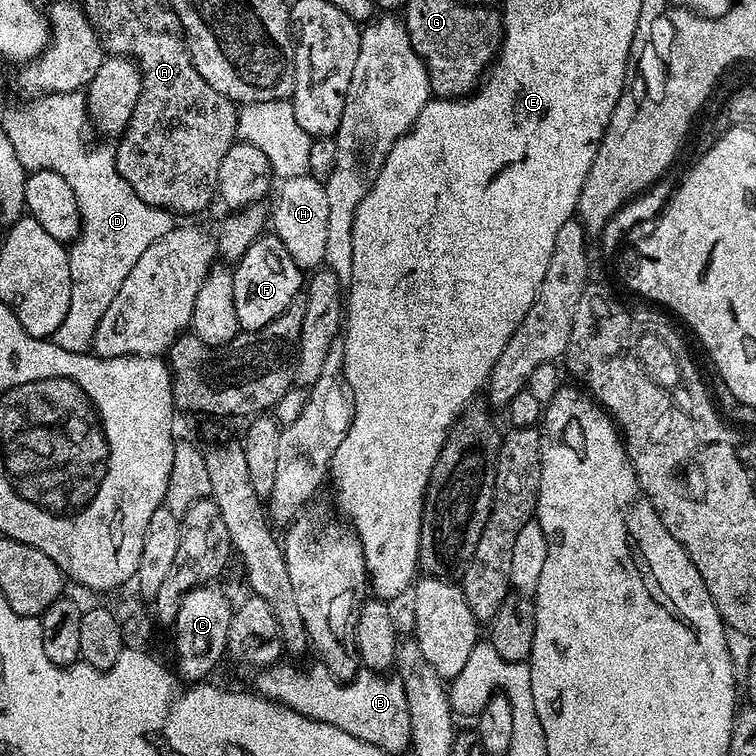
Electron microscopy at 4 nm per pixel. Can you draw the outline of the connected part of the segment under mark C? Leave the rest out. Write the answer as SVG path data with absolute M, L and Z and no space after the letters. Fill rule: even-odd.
M210 583L191 588L182 598L182 606L178 606L178 618L174 625L174 633L176 632L176 664L174 663L174 668L181 681L207 681L211 677L208 675L219 666L220 659L225 659L228 650L228 635L230 634L230 618L234 611L234 604L233 601L228 601L228 596L222 589L216 587L220 586Z

